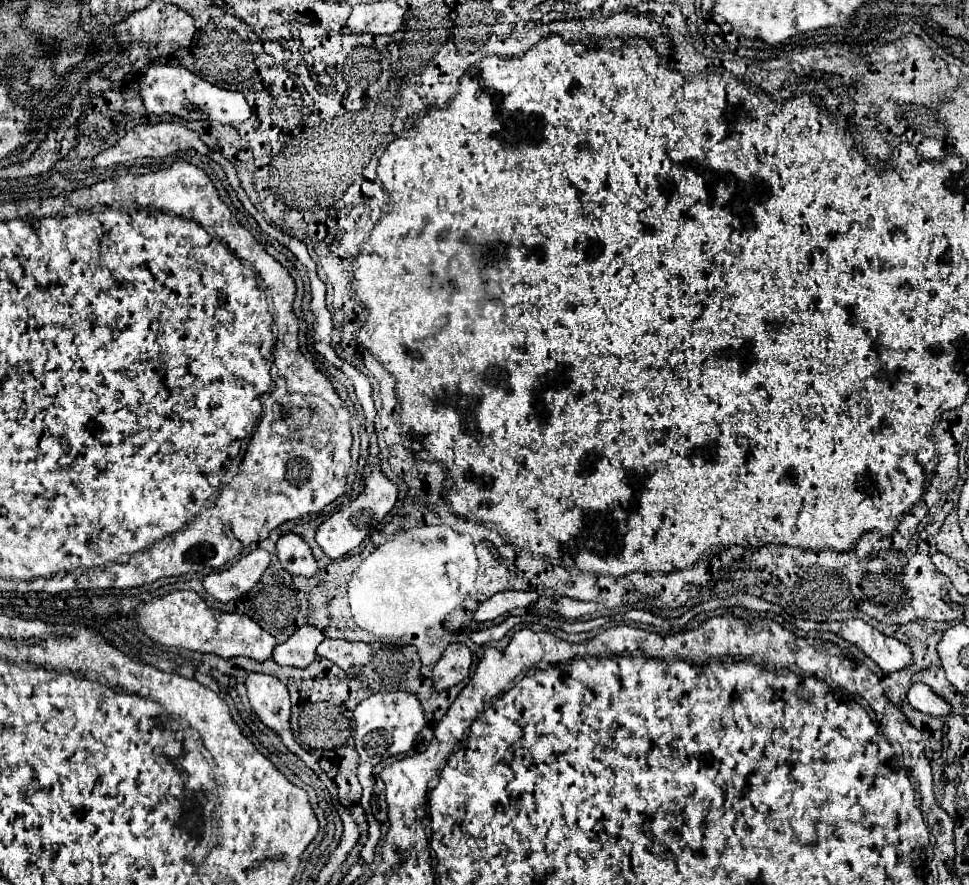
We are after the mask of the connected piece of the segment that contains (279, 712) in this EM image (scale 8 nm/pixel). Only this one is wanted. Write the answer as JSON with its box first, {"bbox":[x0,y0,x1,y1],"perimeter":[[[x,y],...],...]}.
{"bbox":[245,673,321,775],"perimeter":[[[249,673],[245,685],[247,685],[247,691],[249,691],[249,703],[251,703],[253,711],[261,717],[261,721],[283,739],[283,743],[289,751],[293,751],[317,775],[321,775],[319,763],[305,749],[301,749],[295,743],[293,731],[289,727],[291,703],[289,703],[287,687],[277,677],[263,675],[263,673]]]}

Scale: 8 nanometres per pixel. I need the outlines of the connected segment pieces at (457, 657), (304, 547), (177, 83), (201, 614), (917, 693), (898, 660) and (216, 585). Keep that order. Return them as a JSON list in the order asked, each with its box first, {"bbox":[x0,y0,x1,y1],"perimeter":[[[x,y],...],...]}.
[{"bbox":[433,643,471,691],"perimeter":[[[453,643],[433,669],[433,679],[439,679],[439,691],[445,691],[467,679],[471,667],[471,651],[463,643]]]},{"bbox":[277,533,319,577],"perimeter":[[[287,533],[277,541],[277,557],[281,561],[281,567],[291,575],[311,577],[319,571],[311,547],[295,533]]]},{"bbox":[141,65,251,127],"perimeter":[[[153,65],[141,79],[141,97],[145,109],[153,115],[177,115],[185,121],[219,121],[223,125],[237,127],[251,117],[251,107],[247,105],[243,93],[227,91],[199,79],[195,73],[181,65]]]},{"bbox":[137,591,277,661],"perimeter":[[[173,591],[165,597],[143,603],[137,613],[139,627],[153,641],[167,647],[183,647],[199,653],[213,653],[225,659],[249,657],[255,661],[271,659],[277,645],[275,637],[261,629],[253,619],[241,613],[225,613],[221,609],[209,607],[195,591]]]},{"bbox":[907,683,951,715],"perimeter":[[[913,683],[909,693],[907,693],[907,699],[911,703],[913,709],[925,713],[925,715],[947,715],[951,713],[951,705],[941,699],[937,693],[931,691],[931,687],[927,687],[925,683]]]},{"bbox":[785,619,913,673],"perimeter":[[[785,619],[792,627],[809,632],[831,631],[851,645],[859,647],[869,659],[873,659],[885,673],[893,673],[911,665],[913,655],[907,645],[899,643],[893,637],[887,637],[867,625],[861,619],[851,621],[813,622],[803,619]]]},{"bbox":[203,549,271,603],"perimeter":[[[265,549],[251,551],[247,557],[241,557],[231,569],[207,575],[203,581],[207,595],[221,603],[239,599],[257,585],[269,563],[271,555]]]}]

